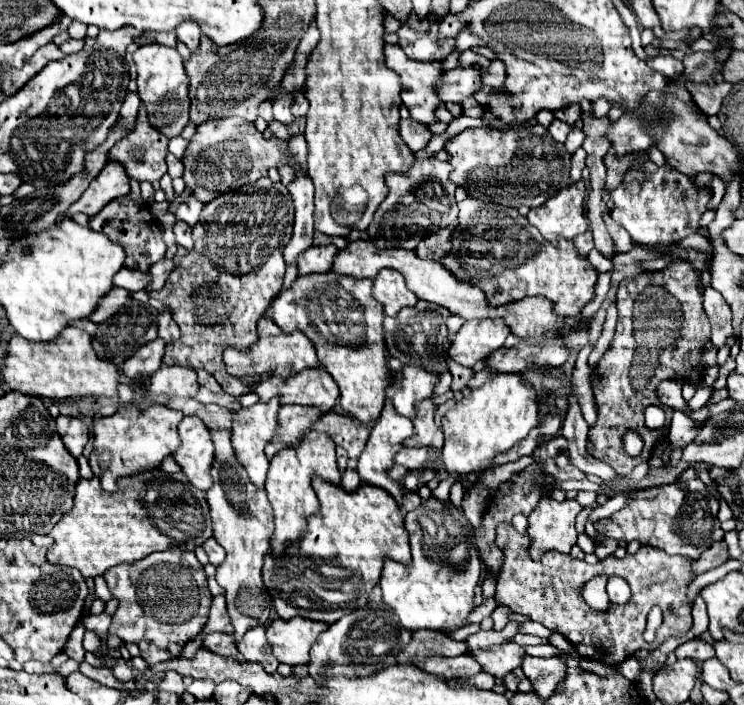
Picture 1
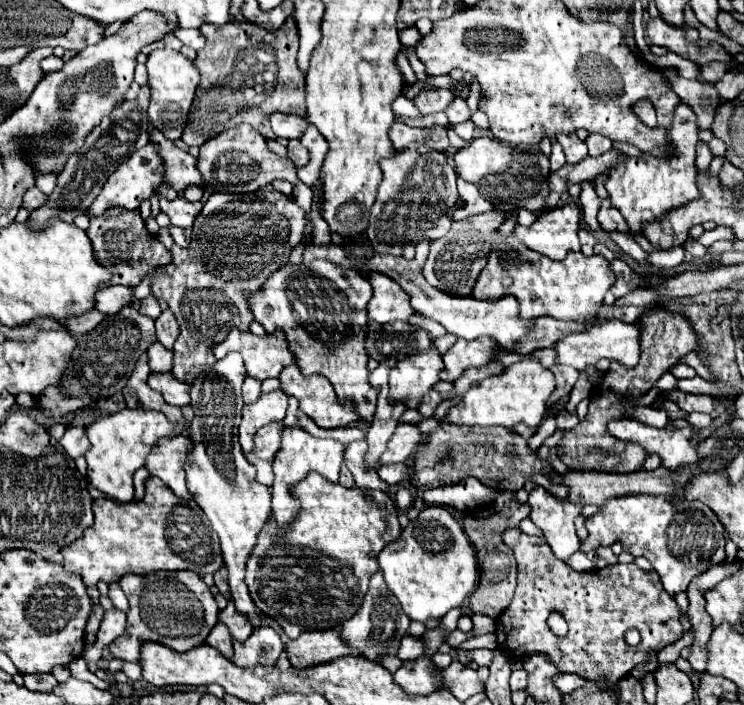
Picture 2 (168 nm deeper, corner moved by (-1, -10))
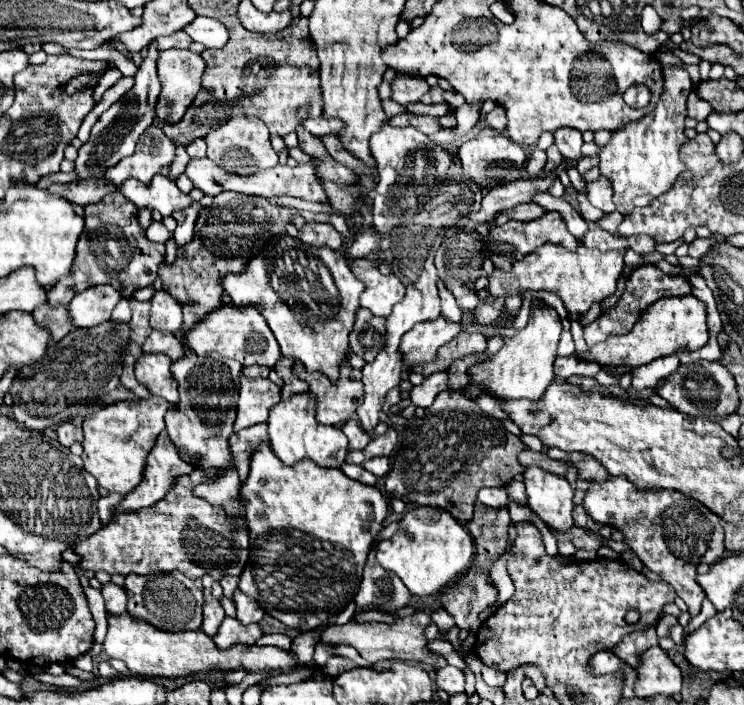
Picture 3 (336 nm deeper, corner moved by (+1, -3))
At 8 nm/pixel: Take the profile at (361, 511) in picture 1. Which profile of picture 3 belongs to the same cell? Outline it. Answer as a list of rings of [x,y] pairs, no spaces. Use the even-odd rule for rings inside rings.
[[[261,444],[251,458],[249,480],[243,484],[241,496],[249,500],[245,506],[245,518],[249,526],[251,554],[239,576],[239,590],[243,594],[255,600],[267,614],[297,632],[311,632],[323,626],[329,616],[341,612],[349,602],[353,602],[363,578],[367,554],[377,542],[379,532],[383,530],[383,520],[389,514],[389,502],[377,486],[351,480],[335,468],[321,468],[319,464],[313,464],[313,460],[285,466],[273,454],[271,446]]]

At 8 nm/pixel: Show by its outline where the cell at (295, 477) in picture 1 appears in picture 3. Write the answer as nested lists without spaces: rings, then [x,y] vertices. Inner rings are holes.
[[[297,394],[291,396],[287,402],[279,402],[277,406],[273,406],[269,410],[269,440],[271,440],[271,448],[275,452],[275,456],[285,462],[285,464],[297,464],[303,458],[311,458],[313,462],[325,466],[325,468],[341,468],[341,464],[345,462],[347,456],[347,436],[341,432],[341,428],[337,426],[323,426],[315,420],[315,400],[313,394]]]

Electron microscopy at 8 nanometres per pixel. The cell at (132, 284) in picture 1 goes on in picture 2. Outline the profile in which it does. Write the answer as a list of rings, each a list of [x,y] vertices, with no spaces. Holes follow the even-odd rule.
[[[111,285],[99,289],[99,295],[95,295],[95,309],[107,317],[115,315],[121,307],[129,305],[133,299],[133,289],[123,285]]]

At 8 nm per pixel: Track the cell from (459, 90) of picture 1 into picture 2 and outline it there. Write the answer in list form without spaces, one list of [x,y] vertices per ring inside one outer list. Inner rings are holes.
[[[421,89],[421,93],[413,99],[413,103],[421,115],[427,115],[445,111],[453,99],[455,95],[449,89]]]

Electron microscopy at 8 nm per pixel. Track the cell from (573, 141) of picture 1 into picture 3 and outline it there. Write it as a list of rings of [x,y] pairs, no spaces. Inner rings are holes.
[[[559,128],[555,132],[555,142],[559,146],[559,152],[563,154],[565,160],[577,162],[581,158],[581,146],[583,146],[583,138],[581,132],[575,128]]]

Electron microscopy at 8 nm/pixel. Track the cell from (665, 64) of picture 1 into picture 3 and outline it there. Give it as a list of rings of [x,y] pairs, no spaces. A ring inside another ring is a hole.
[[[691,90],[689,98],[687,98],[687,114],[695,120],[705,120],[709,114],[713,112],[713,108],[709,108],[709,102],[705,102],[695,90]]]

